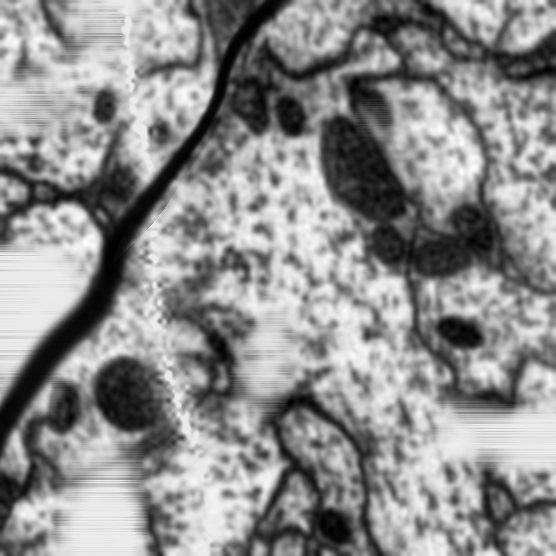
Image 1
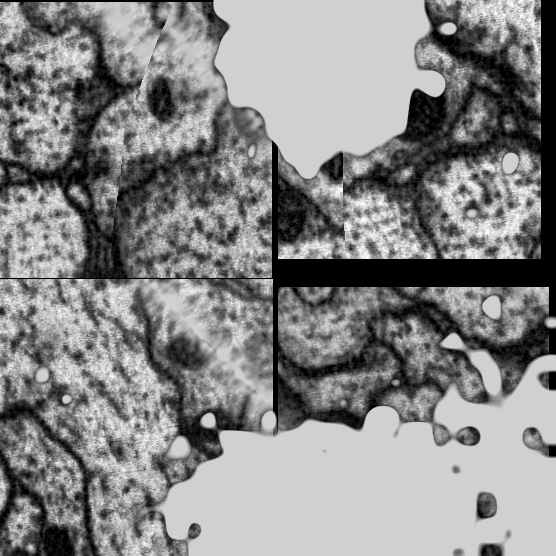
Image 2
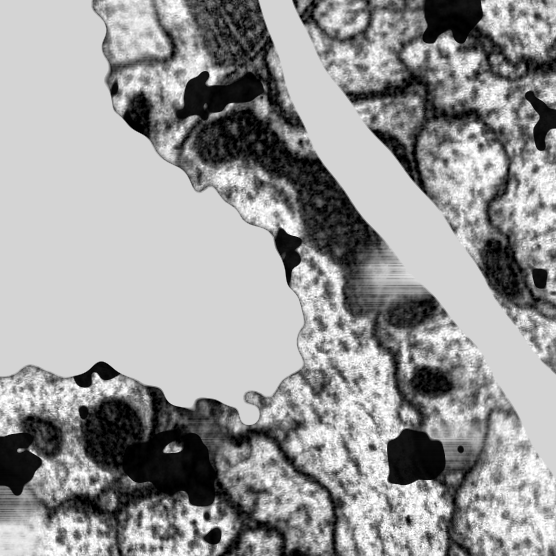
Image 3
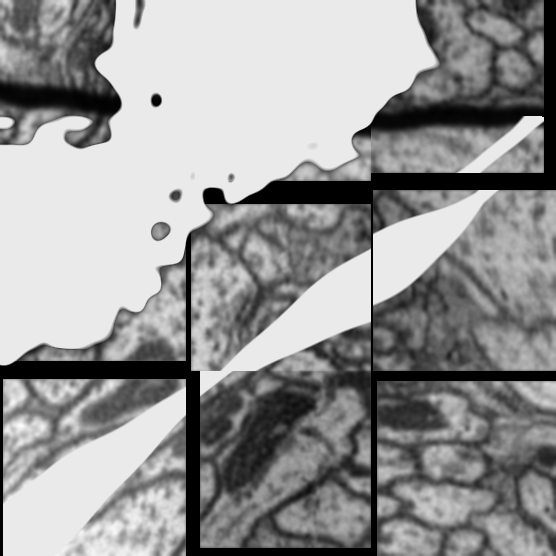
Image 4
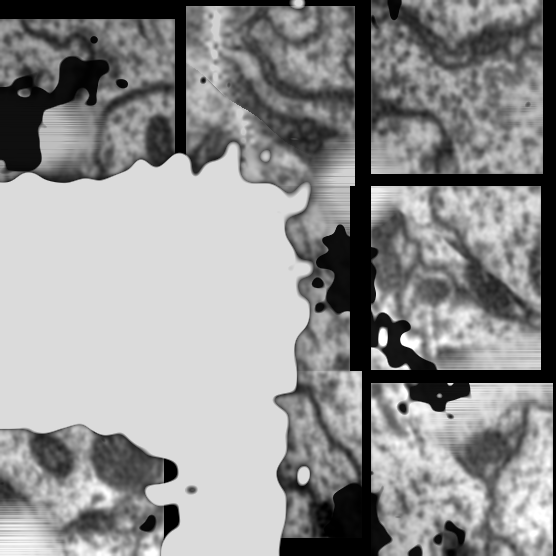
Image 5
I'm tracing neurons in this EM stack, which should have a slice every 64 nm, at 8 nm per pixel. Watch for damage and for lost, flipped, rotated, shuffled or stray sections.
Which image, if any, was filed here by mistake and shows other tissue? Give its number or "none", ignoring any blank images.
4

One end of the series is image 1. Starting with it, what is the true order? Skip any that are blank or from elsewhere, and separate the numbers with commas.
1, 2, 3, 5

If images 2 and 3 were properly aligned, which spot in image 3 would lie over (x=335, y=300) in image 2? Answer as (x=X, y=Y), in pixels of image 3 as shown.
(x=366, y=28)

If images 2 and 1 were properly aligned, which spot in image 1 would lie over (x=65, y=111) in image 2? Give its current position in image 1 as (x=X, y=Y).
(x=89, y=128)

